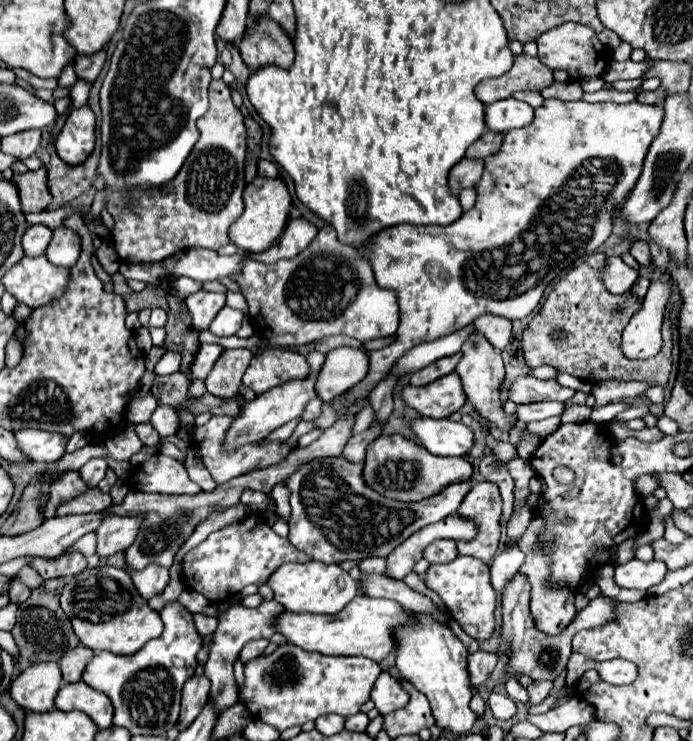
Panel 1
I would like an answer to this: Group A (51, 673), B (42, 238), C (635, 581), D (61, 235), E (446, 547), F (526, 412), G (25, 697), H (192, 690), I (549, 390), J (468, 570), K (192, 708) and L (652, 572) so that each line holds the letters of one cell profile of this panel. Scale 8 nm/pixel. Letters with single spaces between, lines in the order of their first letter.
A G
B
C L
D
E
F
H K
I
J

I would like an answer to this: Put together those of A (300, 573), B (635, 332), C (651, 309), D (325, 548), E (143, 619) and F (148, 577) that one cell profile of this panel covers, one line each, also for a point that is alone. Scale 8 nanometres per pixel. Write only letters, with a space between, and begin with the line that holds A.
A
B C
D
E
F

